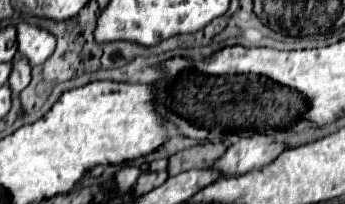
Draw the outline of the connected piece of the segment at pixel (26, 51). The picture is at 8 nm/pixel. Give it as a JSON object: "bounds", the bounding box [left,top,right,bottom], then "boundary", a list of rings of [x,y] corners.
{"bounds":[16,22,56,66],"boundary":[[[24,22],[18,24],[16,30],[18,30],[18,54],[24,60],[28,60],[30,66],[40,66],[52,56],[56,38],[50,32]]]}

